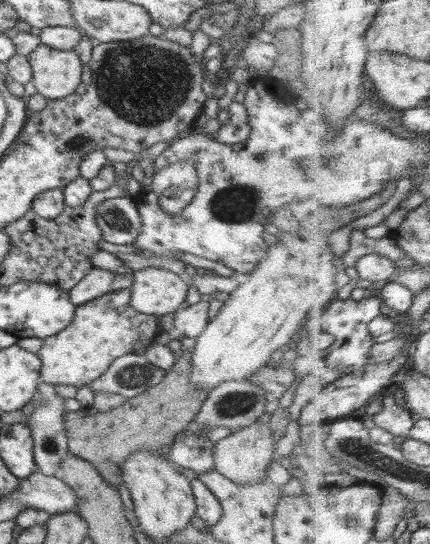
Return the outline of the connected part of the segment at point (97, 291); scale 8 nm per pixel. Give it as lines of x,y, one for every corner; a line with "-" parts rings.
95,266
73,288
68,290
70,301
80,306
99,295
129,289
134,281
132,278
131,274
117,274

